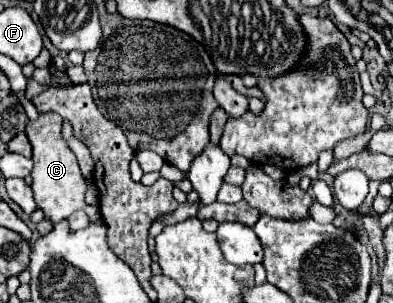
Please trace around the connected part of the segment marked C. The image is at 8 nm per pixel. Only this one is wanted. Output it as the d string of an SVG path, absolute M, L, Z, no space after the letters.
M43 112L35 122L27 124L27 138L33 146L35 162L35 168L31 172L33 178L31 188L35 194L35 202L45 212L45 216L51 218L51 222L61 222L63 218L69 218L75 210L85 210L89 220L95 222L101 218L99 208L91 208L89 204L85 204L85 190L89 186L89 180L81 176L77 158L61 136L61 122L63 118L57 116L55 112Z

